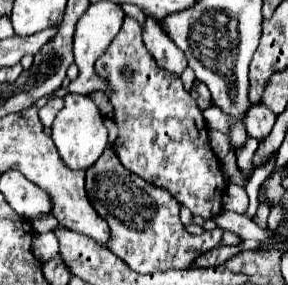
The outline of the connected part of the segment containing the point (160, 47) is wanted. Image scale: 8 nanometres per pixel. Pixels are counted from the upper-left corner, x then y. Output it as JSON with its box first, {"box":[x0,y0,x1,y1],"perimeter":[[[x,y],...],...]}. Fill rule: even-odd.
{"box":[142,16,188,74],"perimeter":[[[146,16],[146,22],[142,26],[142,36],[144,36],[146,48],[158,60],[158,64],[162,64],[162,68],[166,68],[174,74],[182,74],[182,70],[188,66],[186,56],[174,44],[174,40],[168,36],[168,32],[164,32],[164,28],[158,20]]]}

